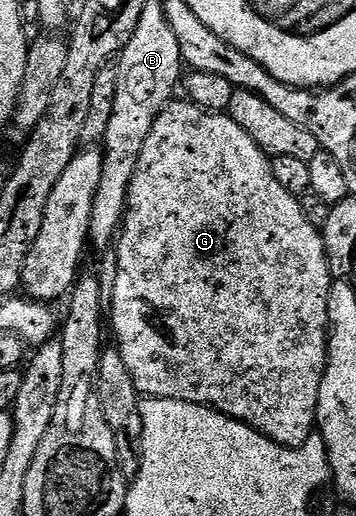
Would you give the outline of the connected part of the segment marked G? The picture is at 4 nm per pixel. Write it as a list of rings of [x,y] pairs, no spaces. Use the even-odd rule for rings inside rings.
[[[173,99],[161,109],[154,119],[154,127],[150,127],[150,135],[146,135],[145,147],[129,184],[127,208],[122,213],[115,251],[116,282],[112,289],[110,285],[110,329],[116,332],[115,344],[126,359],[126,367],[130,367],[130,375],[134,375],[139,393],[145,398],[161,397],[206,405],[251,425],[264,437],[291,449],[309,444],[308,436],[317,428],[320,384],[328,366],[328,298],[332,296],[334,278],[328,270],[321,230],[308,221],[299,200],[274,179],[268,154],[256,146],[254,139],[250,139],[227,112],[207,113],[187,99]]]

